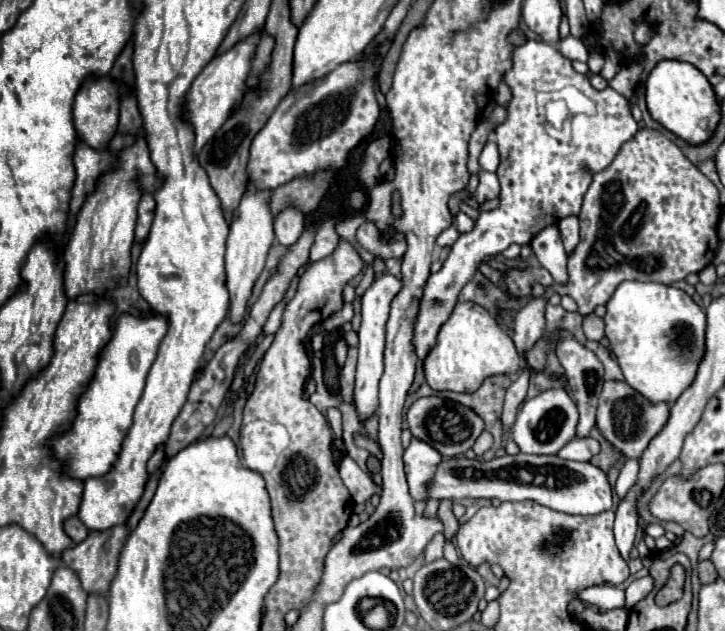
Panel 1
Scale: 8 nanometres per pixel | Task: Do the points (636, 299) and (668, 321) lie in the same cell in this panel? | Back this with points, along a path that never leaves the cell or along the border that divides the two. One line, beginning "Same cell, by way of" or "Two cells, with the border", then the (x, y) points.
Same cell, by way of (653, 312)

